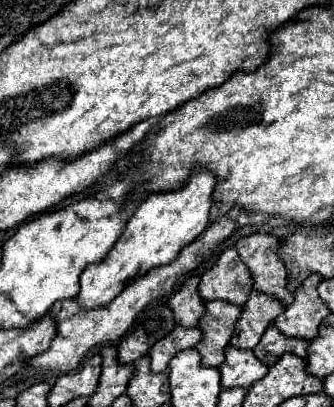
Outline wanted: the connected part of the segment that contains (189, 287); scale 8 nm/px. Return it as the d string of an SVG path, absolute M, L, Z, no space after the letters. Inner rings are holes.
M190 277L170 299L168 307L172 309L174 321L182 327L196 327L200 315L204 313L204 299L198 295L198 277Z

